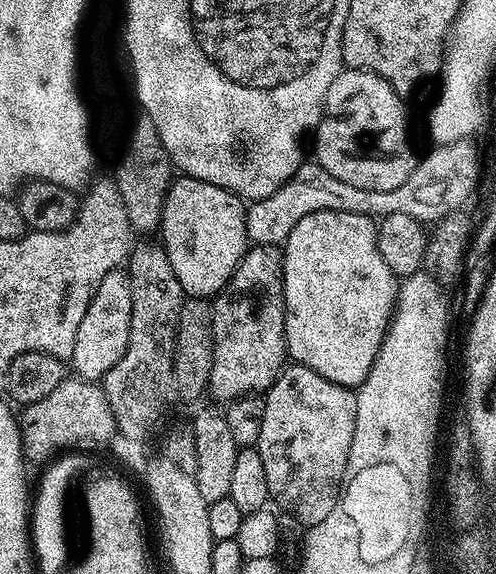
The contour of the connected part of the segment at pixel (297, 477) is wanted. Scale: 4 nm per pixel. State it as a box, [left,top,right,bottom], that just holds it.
[255,363,356,527]

